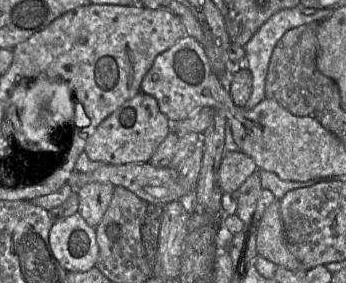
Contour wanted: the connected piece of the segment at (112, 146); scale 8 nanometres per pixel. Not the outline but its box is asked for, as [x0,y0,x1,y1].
[84,92,172,165]

